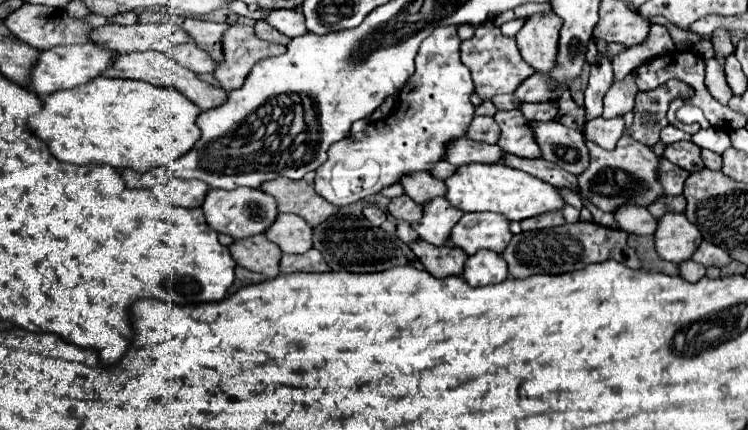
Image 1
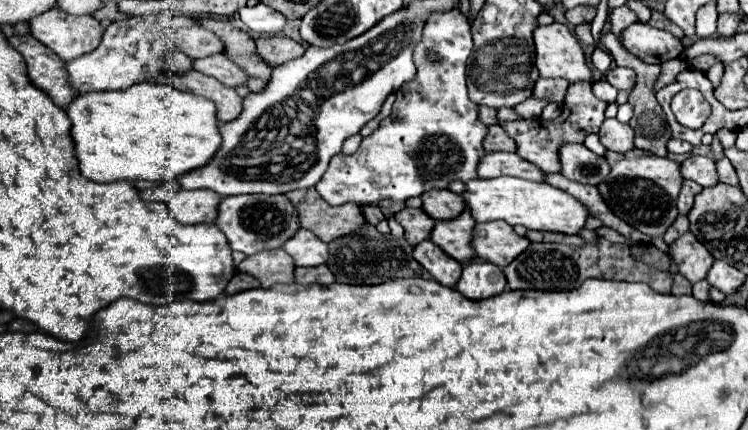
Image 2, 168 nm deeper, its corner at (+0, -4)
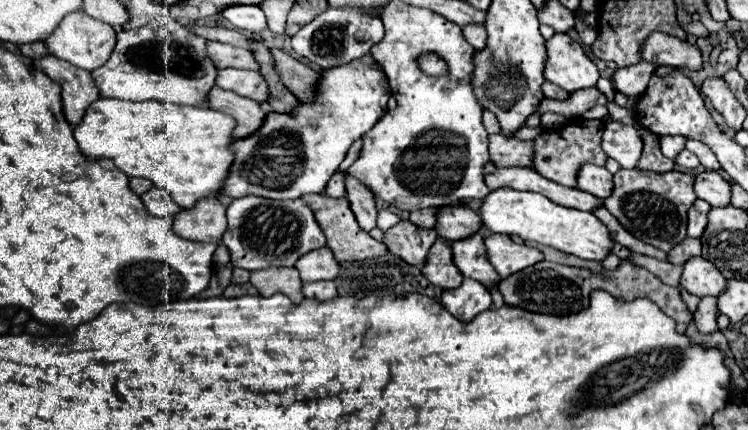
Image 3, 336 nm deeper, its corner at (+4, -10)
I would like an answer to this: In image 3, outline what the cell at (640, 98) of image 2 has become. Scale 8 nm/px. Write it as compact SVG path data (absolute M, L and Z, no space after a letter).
M635 122L633 126L639 130L641 140L643 140L643 154L641 154L641 160L639 160L637 166L643 168L643 170L651 170L651 172L669 172L669 170L673 170L675 162L665 158L663 152L659 150L659 136L655 136L647 128L641 128L639 122Z

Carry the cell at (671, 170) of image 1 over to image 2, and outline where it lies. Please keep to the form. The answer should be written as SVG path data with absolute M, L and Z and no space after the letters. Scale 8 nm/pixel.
M691 180L683 182L683 188L681 188L681 194L679 194L679 200L677 200L677 208L683 216L689 214L691 206L693 206L693 200L695 200L695 194L699 194L699 190L703 190L703 188L699 184L691 182Z

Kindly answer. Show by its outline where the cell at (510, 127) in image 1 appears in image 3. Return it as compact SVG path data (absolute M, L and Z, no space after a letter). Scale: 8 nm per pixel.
M571 118L563 126L553 126L543 130L533 140L533 168L563 186L575 186L575 176L579 170L579 164L591 162L591 164L605 164L607 156L601 150L601 134L603 134L603 120L587 120L587 118Z

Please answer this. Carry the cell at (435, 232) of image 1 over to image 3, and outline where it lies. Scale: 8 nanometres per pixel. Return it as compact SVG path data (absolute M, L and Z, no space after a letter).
M475 232L463 240L455 240L449 246L453 252L453 262L465 278L479 280L487 288L491 284L499 282L499 274L495 272L495 268L489 264L487 256L485 256L483 238L479 232Z

